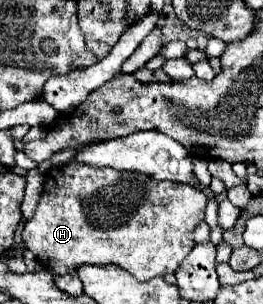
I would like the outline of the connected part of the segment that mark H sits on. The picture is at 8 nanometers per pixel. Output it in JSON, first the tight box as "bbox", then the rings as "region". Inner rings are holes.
{"bbox":[23,163,207,281],"region":[[[67,163],[67,165],[61,165],[61,167],[51,169],[47,173],[47,183],[45,183],[43,193],[41,193],[41,199],[37,203],[37,211],[27,221],[27,225],[23,229],[23,243],[35,255],[35,259],[41,261],[43,267],[51,275],[55,275],[55,277],[57,275],[75,273],[75,269],[81,267],[81,265],[85,265],[85,263],[89,263],[89,265],[107,265],[107,263],[113,263],[113,265],[119,265],[125,271],[129,271],[137,281],[149,281],[153,277],[163,277],[163,275],[175,273],[177,267],[181,265],[181,261],[195,247],[193,231],[203,221],[205,203],[207,203],[207,195],[201,189],[195,189],[195,187],[189,187],[189,185],[183,185],[183,183],[157,183],[157,181],[153,181],[153,179],[149,179],[147,175],[141,175],[141,173],[127,173],[127,171],[125,173],[117,173],[113,169],[95,169],[95,167],[85,167],[81,163]]]}

